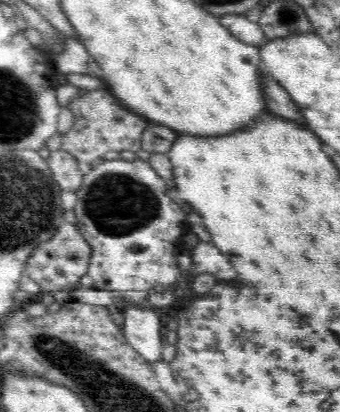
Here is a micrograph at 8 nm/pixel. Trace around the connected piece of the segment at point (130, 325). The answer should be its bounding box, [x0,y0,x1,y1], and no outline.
[121,304,165,362]

